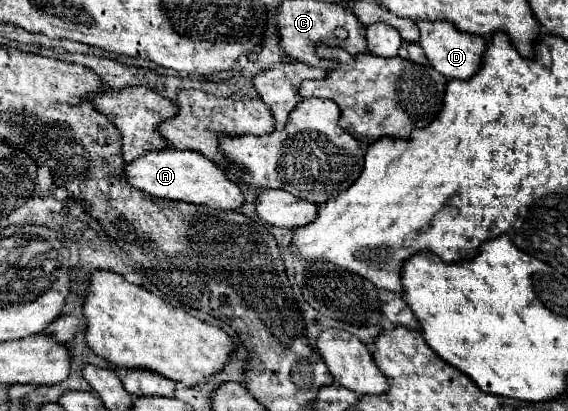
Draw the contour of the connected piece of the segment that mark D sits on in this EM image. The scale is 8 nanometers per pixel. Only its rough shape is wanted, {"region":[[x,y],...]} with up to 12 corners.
{"region":[[418,21],[422,51],[446,79],[478,71],[484,37]]}

